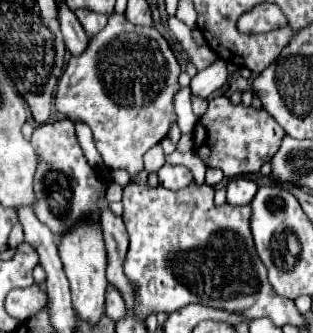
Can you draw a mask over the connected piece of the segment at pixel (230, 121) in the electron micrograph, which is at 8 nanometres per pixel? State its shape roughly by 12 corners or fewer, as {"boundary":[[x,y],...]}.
{"boundary":[[211,99],[195,151],[225,177],[259,173],[285,131],[263,109]]}

